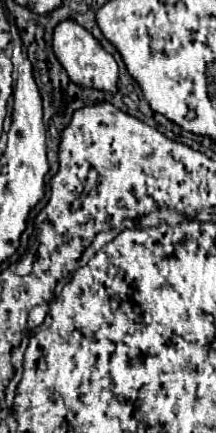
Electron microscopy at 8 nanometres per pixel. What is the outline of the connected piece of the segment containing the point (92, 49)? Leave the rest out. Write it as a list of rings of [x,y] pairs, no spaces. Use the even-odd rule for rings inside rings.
[[[65,19],[61,21],[55,31],[53,31],[53,51],[67,71],[69,79],[81,87],[93,87],[101,91],[115,93],[117,91],[117,61],[111,53],[107,53],[101,43],[87,31],[83,29],[77,21]]]

